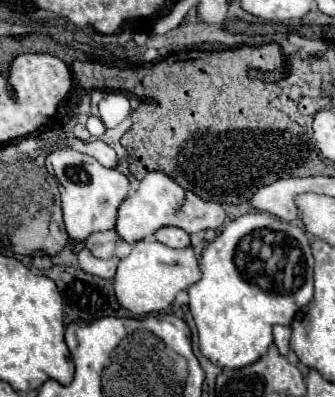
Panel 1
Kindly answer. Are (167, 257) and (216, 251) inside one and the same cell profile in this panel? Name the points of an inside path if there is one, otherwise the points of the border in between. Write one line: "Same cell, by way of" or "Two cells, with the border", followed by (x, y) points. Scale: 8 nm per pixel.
Two cells, with the border (185, 292), (192, 285), (194, 285), (194, 283), (197, 283), (201, 279), (199, 253)

